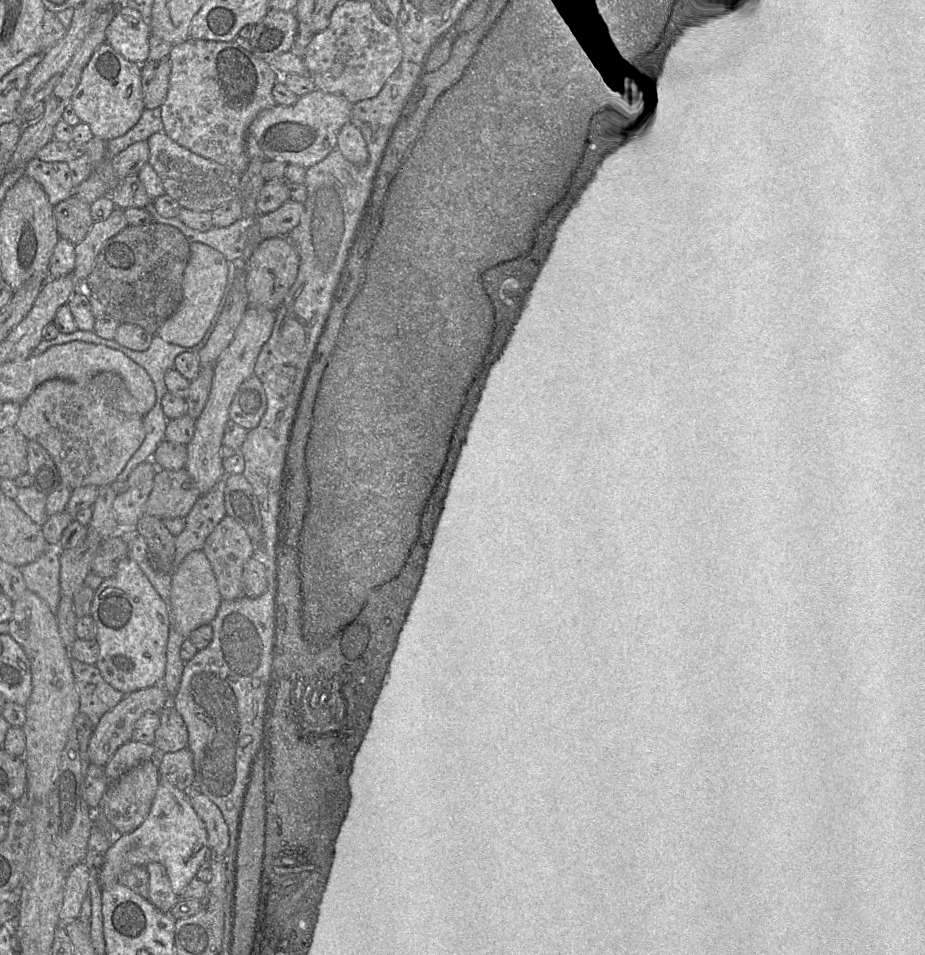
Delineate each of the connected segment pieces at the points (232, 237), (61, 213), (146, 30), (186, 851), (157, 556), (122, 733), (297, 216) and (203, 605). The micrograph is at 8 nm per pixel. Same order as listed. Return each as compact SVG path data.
M147 204L145 209L151 214L155 222L167 224L179 229L187 240L201 242L221 252L228 262L243 261L244 251L248 243L248 221L241 219L227 227L212 227L208 231L200 232L186 226L178 217L166 218L160 216L153 206Z
M74 195L55 205L53 214L59 237L74 245L81 242L94 223L90 206Z
M119 4L106 29L106 42L127 60L139 65L148 61L151 30L141 13Z
M160 776L159 786L146 820L133 832L118 834L108 849L99 872L102 888L119 883L122 873L136 866L159 862L166 868L172 890L180 896L196 878L206 860L210 859L208 834L202 820L196 814L187 791L178 789Z
M143 514L136 524L136 530L147 543L148 561L157 573L172 572L175 557L175 537L168 531L162 520Z
M164 683L144 688L129 694L100 719L89 743L90 762L98 766L106 766L115 752L125 743L132 740L133 732L138 720L146 713L159 713L165 706L170 705L171 697L167 693Z
M288 200L275 211L255 218L262 239L287 236L300 222L305 207L301 202Z
M203 551L191 552L172 574L169 601L170 627L185 638L216 617L222 597L212 566Z

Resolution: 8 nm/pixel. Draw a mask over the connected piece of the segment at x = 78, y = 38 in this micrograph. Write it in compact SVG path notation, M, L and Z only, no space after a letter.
M82 4L75 6L72 22L67 29L65 36L56 45L43 53L41 62L29 76L28 84L18 105L18 113L20 116L19 122L22 125L24 125L24 115L38 102L44 101L52 92L100 12L101 11L87 10Z

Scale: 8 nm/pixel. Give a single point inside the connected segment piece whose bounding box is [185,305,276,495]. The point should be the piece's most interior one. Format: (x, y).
(204, 464)

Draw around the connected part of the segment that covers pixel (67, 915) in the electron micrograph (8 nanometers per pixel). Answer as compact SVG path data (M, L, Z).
M79 863L68 872L60 910L62 923L79 919L82 904L89 895L89 885L90 869L86 863Z

